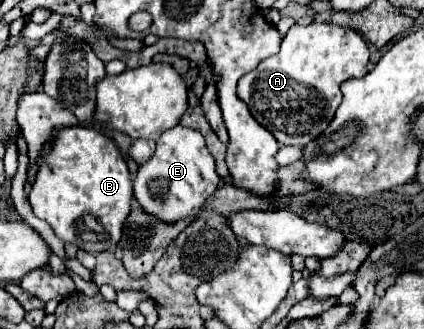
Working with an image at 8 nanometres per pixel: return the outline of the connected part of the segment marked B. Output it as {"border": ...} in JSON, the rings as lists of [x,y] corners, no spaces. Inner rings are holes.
{"border":[[[70,126],[58,132],[52,152],[48,154],[48,158],[40,162],[40,172],[36,176],[36,182],[32,184],[28,200],[30,200],[34,214],[46,220],[52,226],[54,234],[64,244],[76,244],[80,250],[90,252],[90,254],[114,252],[122,238],[124,220],[130,214],[132,180],[130,180],[128,166],[118,146],[112,142],[112,138],[100,134],[100,130],[94,130],[94,128]]]}

